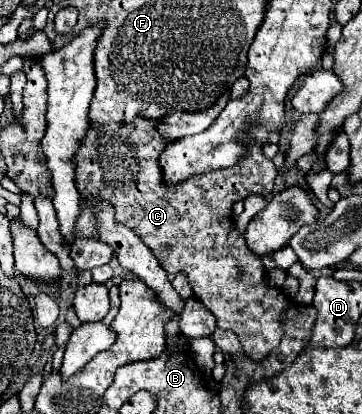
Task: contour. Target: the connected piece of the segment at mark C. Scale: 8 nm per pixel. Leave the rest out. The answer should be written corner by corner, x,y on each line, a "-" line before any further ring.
136,118
136,122
130,124
88,124
90,126
86,130
86,136
80,142
78,152
74,154
74,182
82,198
80,216
74,226
74,238
96,238
96,218
92,214
92,208
88,208
86,200
88,196
104,198
108,204
114,206
116,222
136,232
142,238
142,242
148,244
148,248
154,252
154,256
168,274
182,272
188,276
194,296
216,316
218,328
232,330
240,338
240,344
244,346
244,352
252,362
264,360
280,344
280,318
282,312
288,310
290,300
280,288
270,286
262,260
248,250
244,236
234,226
232,206
250,194
268,196
274,190
274,180
278,174
274,162
266,160
266,156
262,154
262,146
252,146
252,154
248,154
248,158
244,158
240,166
230,166
228,170
210,170
208,174
196,174
196,178
188,178
188,182
180,182
180,186
164,186
164,176
160,174
158,158
164,152
164,146
168,146
168,138
156,132
158,122
152,122
152,118

